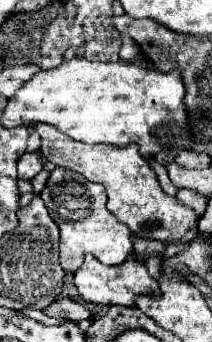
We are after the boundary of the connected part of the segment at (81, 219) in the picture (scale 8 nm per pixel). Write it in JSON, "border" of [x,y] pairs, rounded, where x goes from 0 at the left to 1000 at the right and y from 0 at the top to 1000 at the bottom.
{"border":[[[264,491],[226,520],[217,550],[189,561],[189,579],[283,667],[283,772],[311,801],[349,795],[396,766],[406,743],[443,743],[509,778],[557,778],[632,743],[632,684],[500,608],[500,561],[481,538],[415,532],[340,497]]]}

